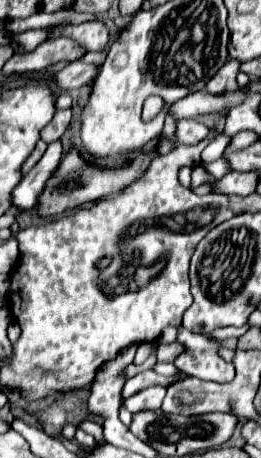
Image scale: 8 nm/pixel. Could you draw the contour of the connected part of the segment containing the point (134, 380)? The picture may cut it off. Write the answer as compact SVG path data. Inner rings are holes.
M152 370L138 372L136 376L132 376L132 378L128 378L128 380L126 380L126 384L124 384L124 388L122 388L122 400L126 400L126 398L134 396L136 392L140 392L140 390L144 390L144 388L148 388L148 386L164 384L164 387L168 387L170 384L174 384L174 382L178 382L178 378L158 376L158 374L156 374L156 372L152 372Z

